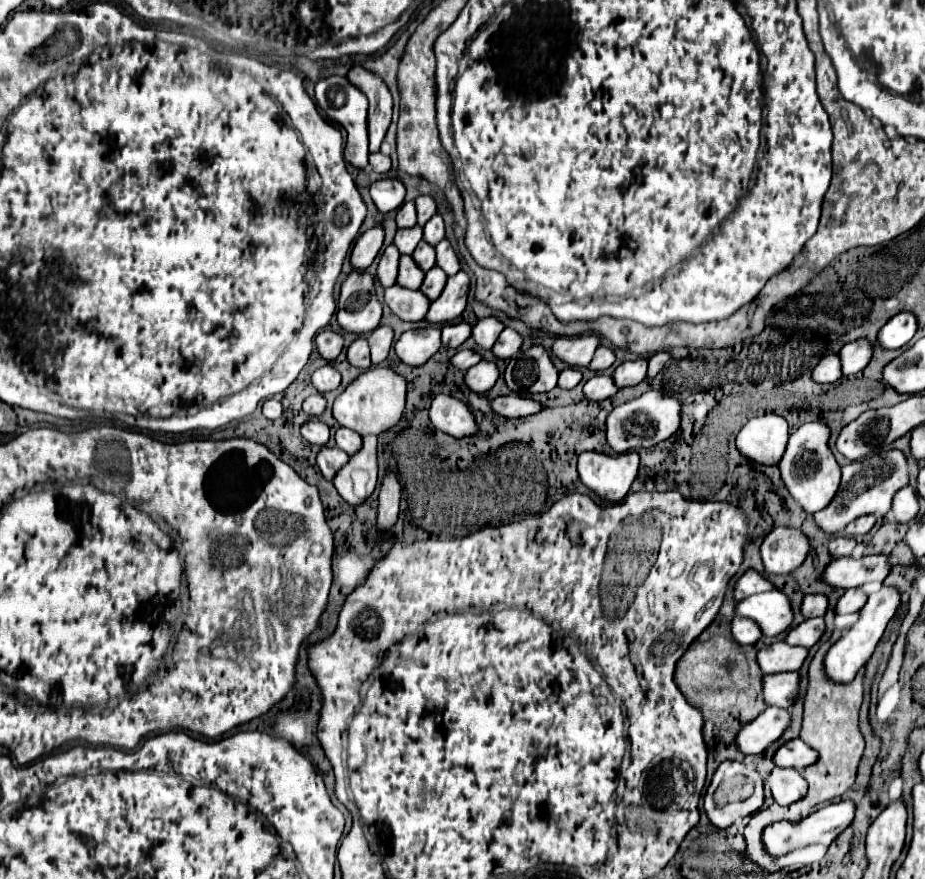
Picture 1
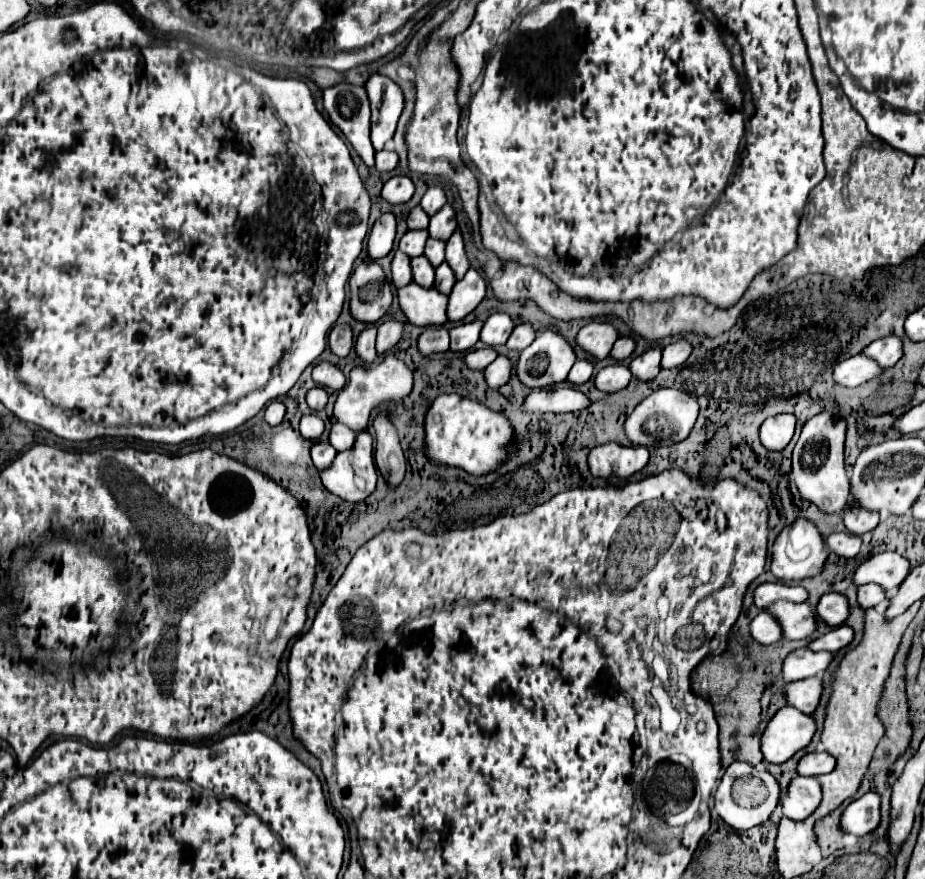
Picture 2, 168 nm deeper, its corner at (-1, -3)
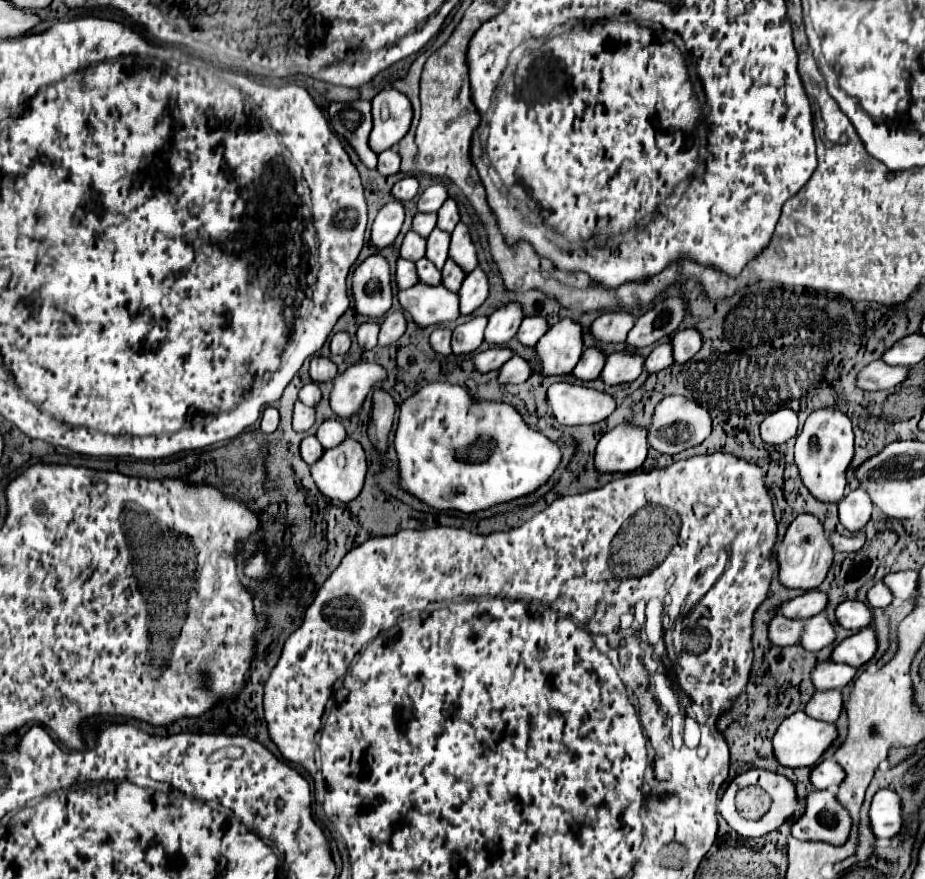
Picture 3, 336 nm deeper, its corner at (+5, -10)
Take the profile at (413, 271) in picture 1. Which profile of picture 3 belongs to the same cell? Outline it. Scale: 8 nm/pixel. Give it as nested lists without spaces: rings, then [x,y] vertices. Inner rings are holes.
[[[426,257],[416,261],[416,273],[418,273],[418,281],[424,285],[438,285],[442,281],[440,271],[434,269],[434,265],[430,265],[430,261]]]

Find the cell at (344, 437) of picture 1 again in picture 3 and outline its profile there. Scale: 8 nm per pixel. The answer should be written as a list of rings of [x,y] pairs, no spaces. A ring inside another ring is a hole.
[[[328,419],[320,425],[316,437],[324,449],[334,449],[336,445],[340,445],[346,439],[346,429],[338,419]]]

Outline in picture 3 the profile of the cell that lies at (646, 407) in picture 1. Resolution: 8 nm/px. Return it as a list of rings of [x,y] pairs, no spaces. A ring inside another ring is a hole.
[[[670,395],[670,397],[664,397],[654,409],[652,423],[648,425],[648,445],[658,453],[674,455],[702,443],[710,435],[710,429],[712,429],[712,419],[704,407],[700,407],[692,399]]]

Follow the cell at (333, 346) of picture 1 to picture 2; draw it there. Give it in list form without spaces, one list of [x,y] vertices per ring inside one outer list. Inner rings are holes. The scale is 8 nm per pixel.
[[[336,324],[328,334],[328,346],[336,356],[340,358],[348,356],[348,352],[352,350],[352,328],[346,324],[342,326]]]

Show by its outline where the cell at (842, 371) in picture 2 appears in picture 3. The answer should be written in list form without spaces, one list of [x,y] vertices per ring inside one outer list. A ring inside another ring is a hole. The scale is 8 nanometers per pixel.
[[[872,361],[856,375],[856,387],[864,391],[880,391],[890,389],[904,381],[908,375],[908,367],[890,367],[884,361]]]

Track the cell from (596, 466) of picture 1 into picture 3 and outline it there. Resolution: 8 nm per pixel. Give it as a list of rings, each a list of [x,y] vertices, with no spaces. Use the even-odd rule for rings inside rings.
[[[618,425],[600,439],[594,465],[598,473],[630,473],[642,467],[646,453],[646,429]]]

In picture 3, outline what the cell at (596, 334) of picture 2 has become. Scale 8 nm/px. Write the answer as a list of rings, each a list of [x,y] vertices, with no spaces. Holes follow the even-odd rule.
[[[602,313],[590,325],[590,335],[596,341],[618,345],[626,341],[626,335],[632,327],[634,327],[634,317],[630,313]]]

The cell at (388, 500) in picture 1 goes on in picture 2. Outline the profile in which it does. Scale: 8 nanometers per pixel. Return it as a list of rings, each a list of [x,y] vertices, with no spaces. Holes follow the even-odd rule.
[[[386,412],[378,414],[372,426],[376,432],[376,454],[374,454],[376,464],[382,476],[388,480],[388,484],[398,486],[404,478],[404,464],[406,464],[402,448],[400,448],[398,432]]]

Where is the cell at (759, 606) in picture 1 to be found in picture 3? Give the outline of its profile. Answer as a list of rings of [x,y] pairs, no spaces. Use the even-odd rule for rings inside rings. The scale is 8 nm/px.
[[[818,613],[804,621],[804,629],[802,629],[798,643],[808,651],[818,651],[818,649],[830,645],[834,641],[834,637],[836,635],[834,635],[832,621],[824,613]]]

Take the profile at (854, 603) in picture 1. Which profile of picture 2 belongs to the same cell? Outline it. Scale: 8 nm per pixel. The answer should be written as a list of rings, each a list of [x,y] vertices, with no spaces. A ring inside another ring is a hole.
[[[864,584],[858,588],[858,602],[862,608],[868,608],[868,606],[876,606],[880,604],[882,600],[886,600],[886,592],[882,586],[876,586],[876,584]]]

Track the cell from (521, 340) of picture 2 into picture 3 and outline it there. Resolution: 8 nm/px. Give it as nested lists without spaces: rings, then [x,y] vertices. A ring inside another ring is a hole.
[[[526,317],[520,323],[516,339],[524,347],[534,347],[538,343],[538,339],[546,333],[546,329],[548,329],[548,325],[546,325],[546,321],[542,321],[542,317]]]

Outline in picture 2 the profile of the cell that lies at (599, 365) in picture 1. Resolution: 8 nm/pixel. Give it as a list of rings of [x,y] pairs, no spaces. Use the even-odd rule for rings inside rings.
[[[622,336],[622,338],[616,340],[610,356],[614,360],[624,360],[624,358],[628,358],[634,352],[634,348],[636,348],[636,340],[632,336]]]

